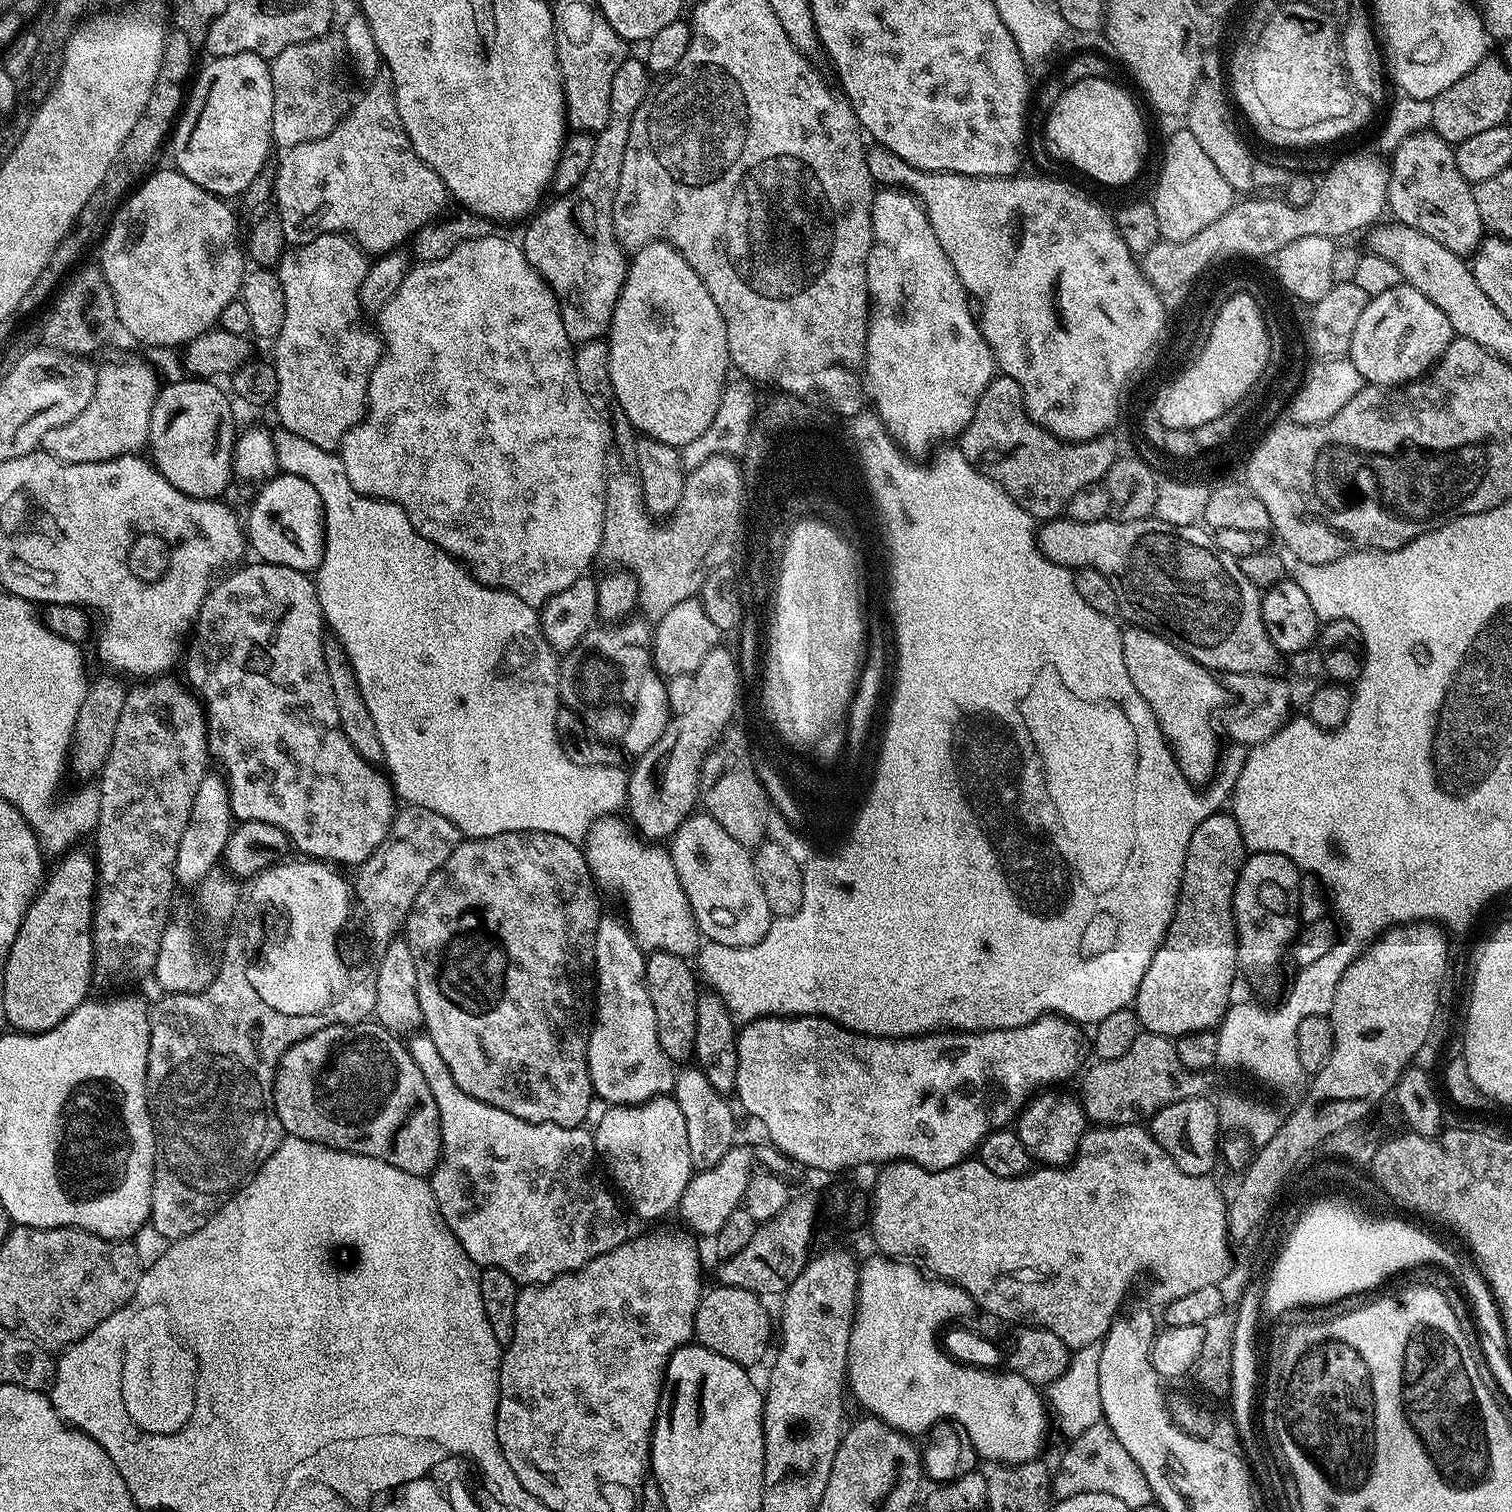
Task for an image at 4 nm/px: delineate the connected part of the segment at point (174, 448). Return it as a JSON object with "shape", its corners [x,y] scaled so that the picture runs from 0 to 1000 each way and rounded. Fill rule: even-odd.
{"shape":[[[122,250],[116,251],[105,257],[103,265],[99,274],[99,284],[98,285],[97,296],[101,296],[99,304],[103,310],[120,327],[142,331],[147,329],[151,319],[155,317],[153,310],[153,297],[157,288],[157,283],[153,281],[153,267],[151,260],[145,257],[145,253],[138,250]]]}

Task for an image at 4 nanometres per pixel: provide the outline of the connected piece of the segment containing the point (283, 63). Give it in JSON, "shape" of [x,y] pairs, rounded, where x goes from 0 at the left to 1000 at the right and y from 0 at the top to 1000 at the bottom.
{"shape":[[[224,23],[211,24],[210,26],[189,30],[189,33],[179,38],[179,44],[181,60],[180,94],[183,99],[200,97],[200,94],[208,94],[218,89],[234,68],[234,61],[233,63],[230,59],[231,46],[229,44],[228,27]]]}

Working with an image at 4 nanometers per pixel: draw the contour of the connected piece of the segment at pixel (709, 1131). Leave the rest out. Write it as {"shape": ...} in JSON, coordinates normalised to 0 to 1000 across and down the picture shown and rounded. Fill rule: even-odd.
{"shape":[[[452,705],[447,710],[446,727],[453,737],[456,769],[460,775],[475,771],[478,766],[487,756],[487,738],[479,726],[468,715],[467,710],[461,705]]]}

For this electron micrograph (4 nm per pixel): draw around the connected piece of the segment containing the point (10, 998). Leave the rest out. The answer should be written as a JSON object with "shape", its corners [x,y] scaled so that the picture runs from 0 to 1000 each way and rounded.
{"shape":[[[53,562],[46,563],[42,567],[38,568],[40,569],[38,570],[37,575],[35,577],[34,575],[31,577],[29,584],[26,585],[26,590],[21,595],[21,599],[17,602],[15,612],[9,620],[9,626],[7,626],[5,629],[4,639],[1,641],[1,646],[3,646],[3,672],[8,677],[7,679],[11,683],[30,683],[36,679],[38,679],[38,676],[41,676],[49,667],[59,661],[58,653],[62,653],[62,651],[61,647],[61,604],[63,602],[65,592],[65,572],[60,563],[50,563]]]}

